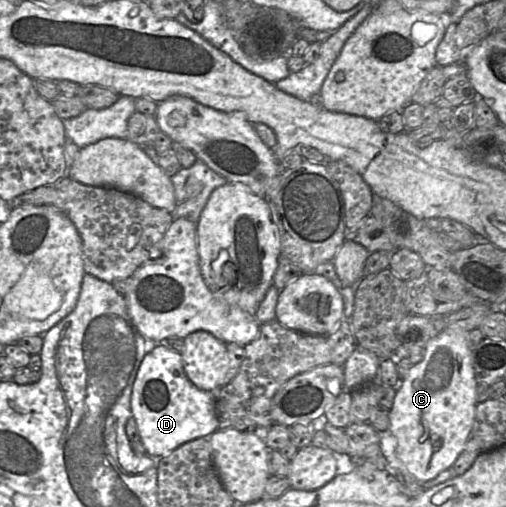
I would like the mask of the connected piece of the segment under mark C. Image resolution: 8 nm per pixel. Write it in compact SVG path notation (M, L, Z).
M445 329L425 345L423 360L412 365L400 380L392 408L388 412L389 432L396 439L396 456L418 482L435 478L452 467L471 437L476 407L476 381L471 363L471 349L467 345L469 331Z

